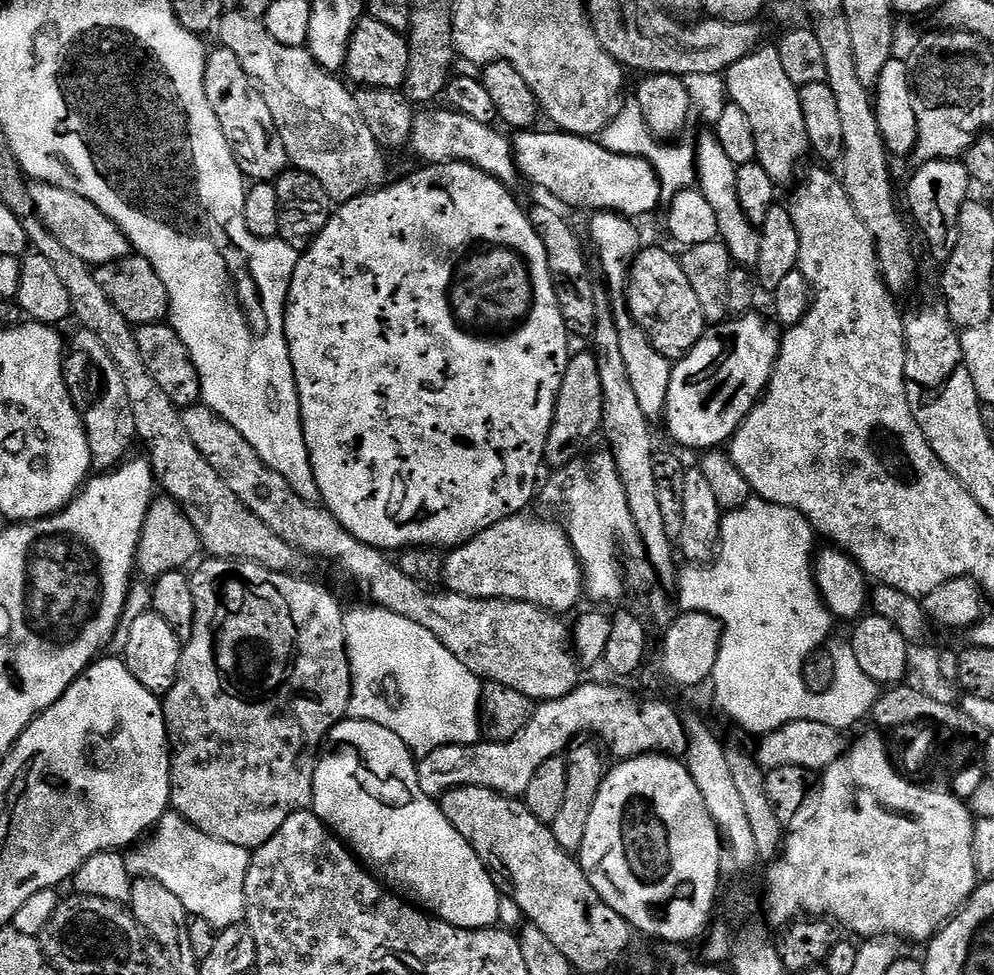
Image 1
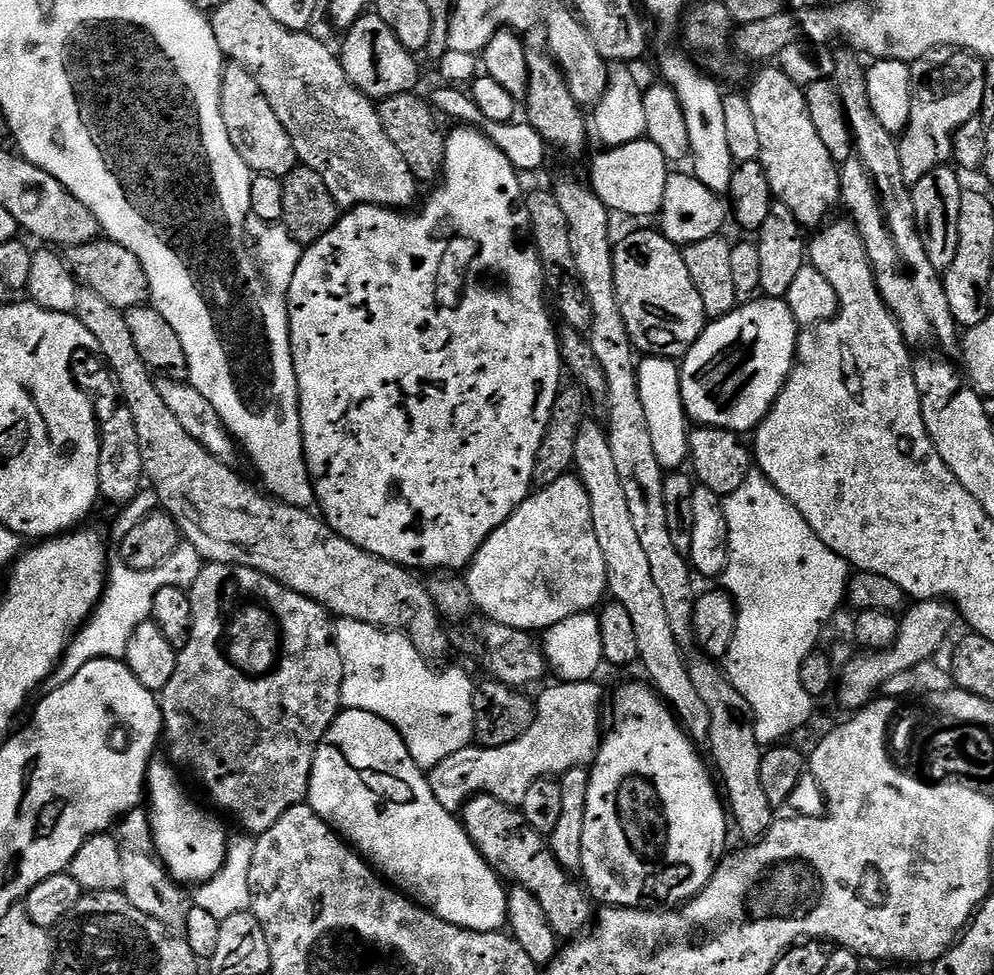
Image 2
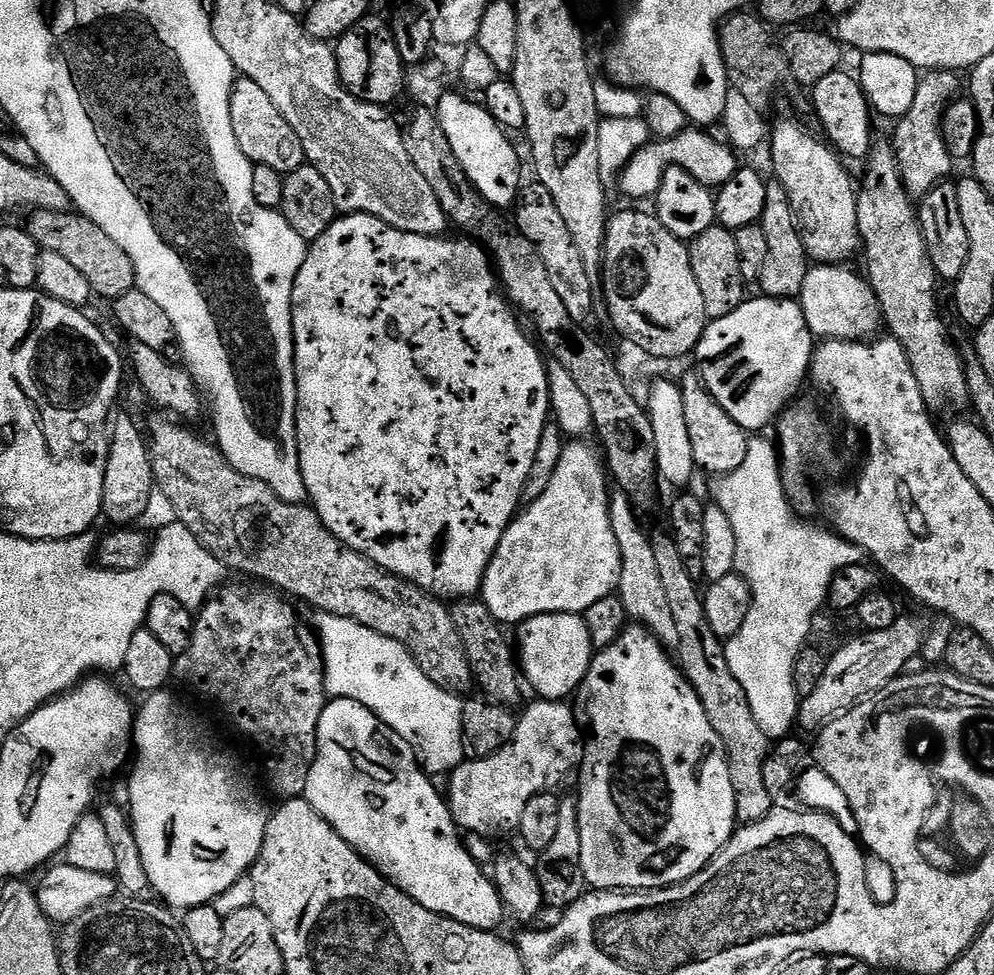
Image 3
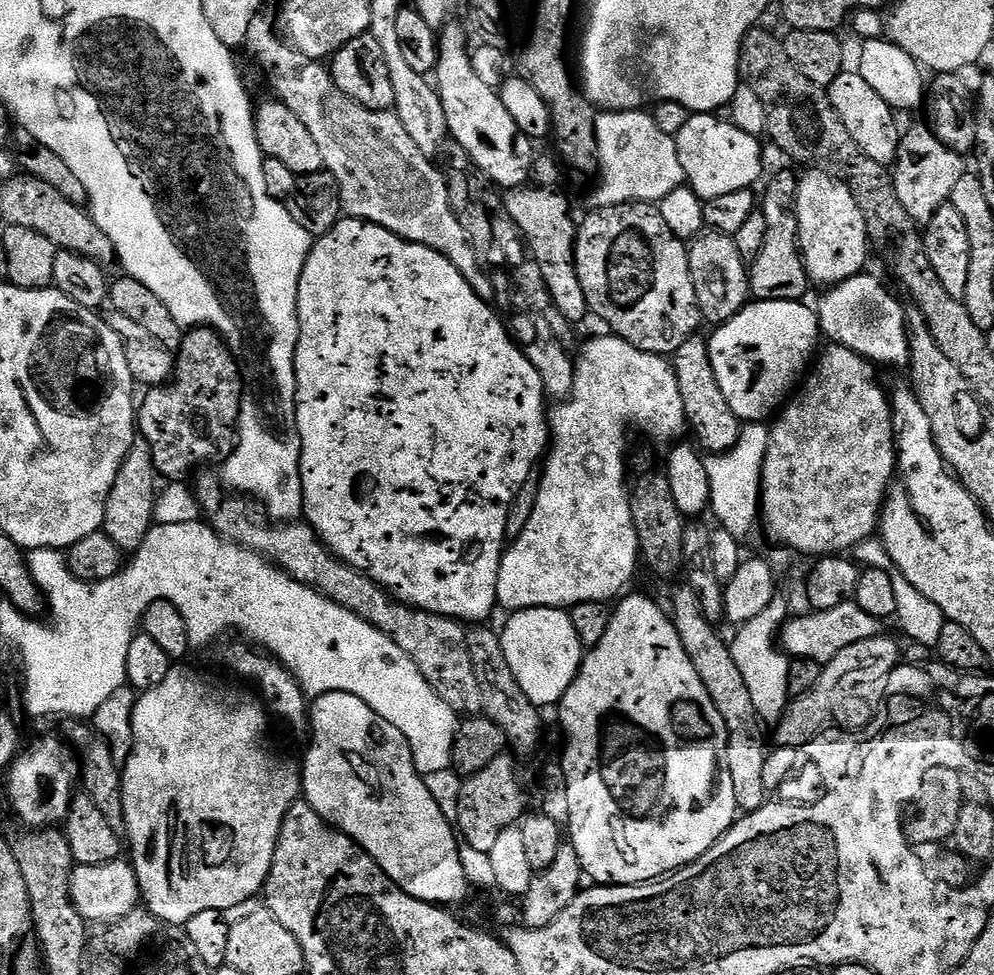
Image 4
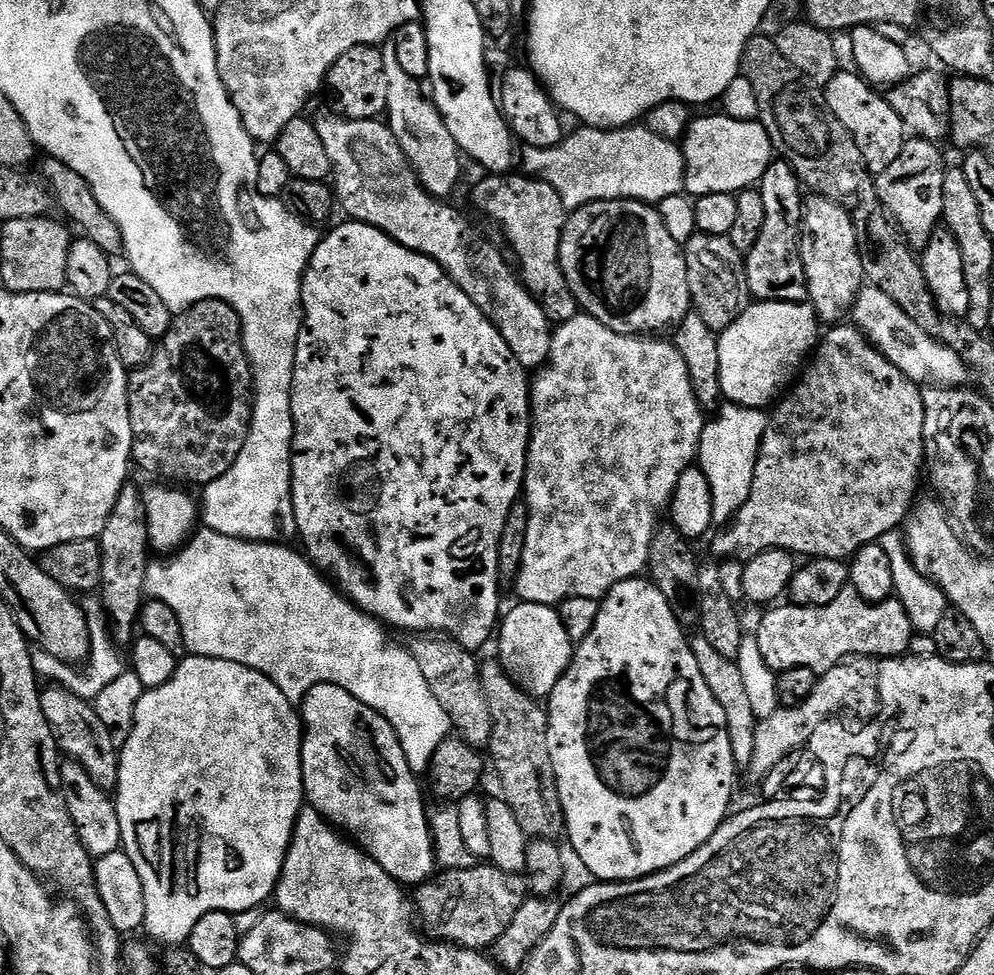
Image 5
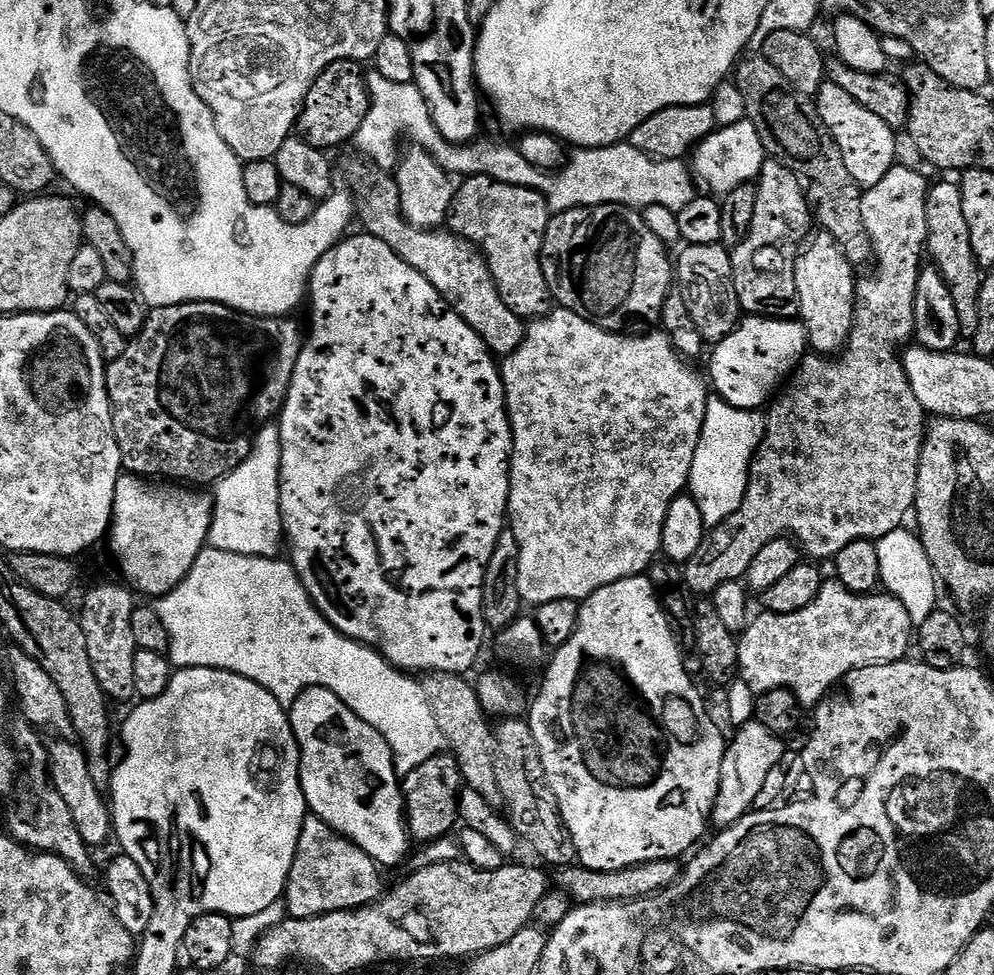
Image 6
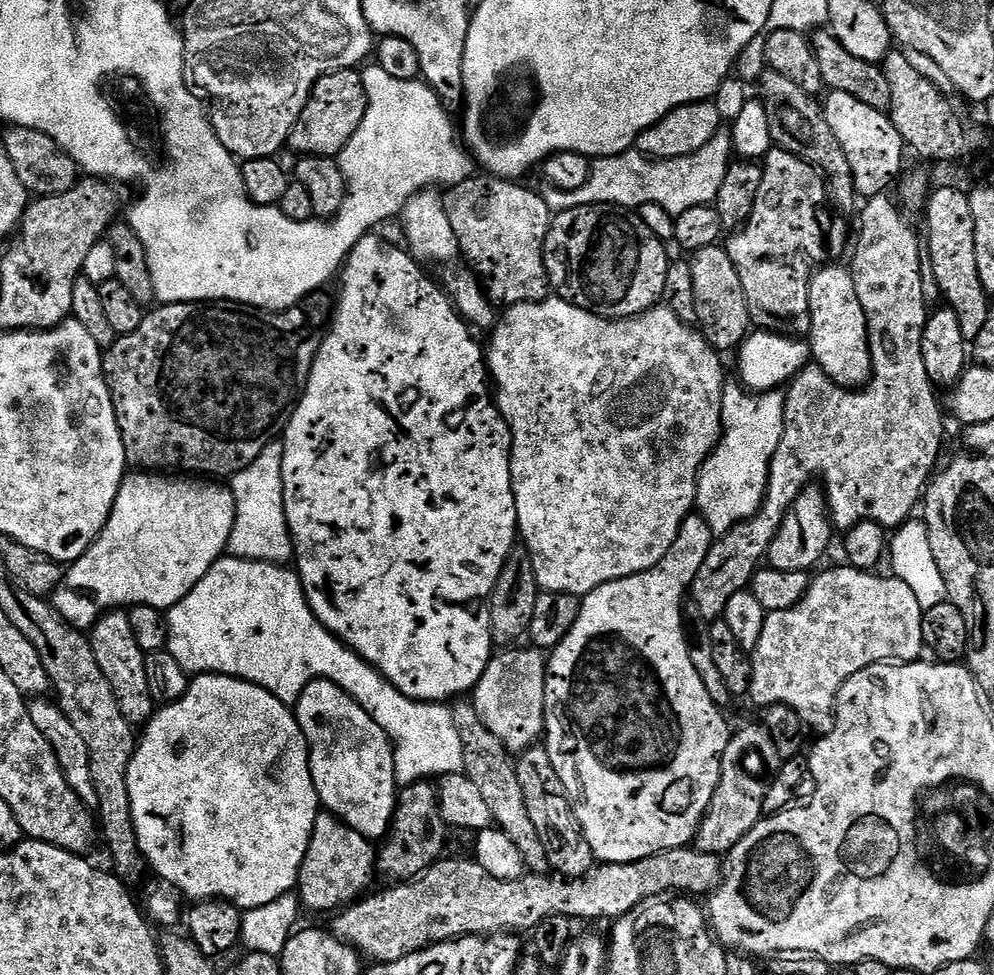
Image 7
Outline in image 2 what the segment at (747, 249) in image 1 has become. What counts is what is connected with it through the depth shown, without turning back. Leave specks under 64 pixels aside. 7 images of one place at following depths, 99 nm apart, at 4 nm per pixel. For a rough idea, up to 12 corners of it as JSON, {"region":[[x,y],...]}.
{"region":[[672,52],[663,83],[682,102],[691,171],[727,193],[734,161],[725,93],[707,71]]}

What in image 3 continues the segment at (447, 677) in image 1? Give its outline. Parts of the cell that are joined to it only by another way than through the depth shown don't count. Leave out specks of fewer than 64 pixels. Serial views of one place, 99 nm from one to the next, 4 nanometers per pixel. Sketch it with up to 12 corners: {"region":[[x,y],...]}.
{"region":[[316,612],[329,697],[406,738],[429,777],[464,763],[464,706],[407,648]]}

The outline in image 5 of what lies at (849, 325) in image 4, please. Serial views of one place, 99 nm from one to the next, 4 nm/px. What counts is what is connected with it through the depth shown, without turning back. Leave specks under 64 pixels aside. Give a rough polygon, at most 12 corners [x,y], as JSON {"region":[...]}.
{"region":[[882,290],[850,320],[915,384],[964,388],[970,370]]}

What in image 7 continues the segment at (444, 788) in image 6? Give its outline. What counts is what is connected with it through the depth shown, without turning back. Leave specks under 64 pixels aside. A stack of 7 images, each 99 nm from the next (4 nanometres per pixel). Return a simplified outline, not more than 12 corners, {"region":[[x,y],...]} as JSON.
{"region":[[435,783],[399,789],[376,867],[414,880],[450,835]]}

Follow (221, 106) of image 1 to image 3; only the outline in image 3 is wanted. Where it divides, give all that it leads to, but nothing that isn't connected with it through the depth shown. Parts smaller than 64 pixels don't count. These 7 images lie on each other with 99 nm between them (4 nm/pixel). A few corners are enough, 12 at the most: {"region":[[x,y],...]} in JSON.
{"region":[[232,85],[230,122],[253,165],[306,163],[294,126],[258,86]]}

